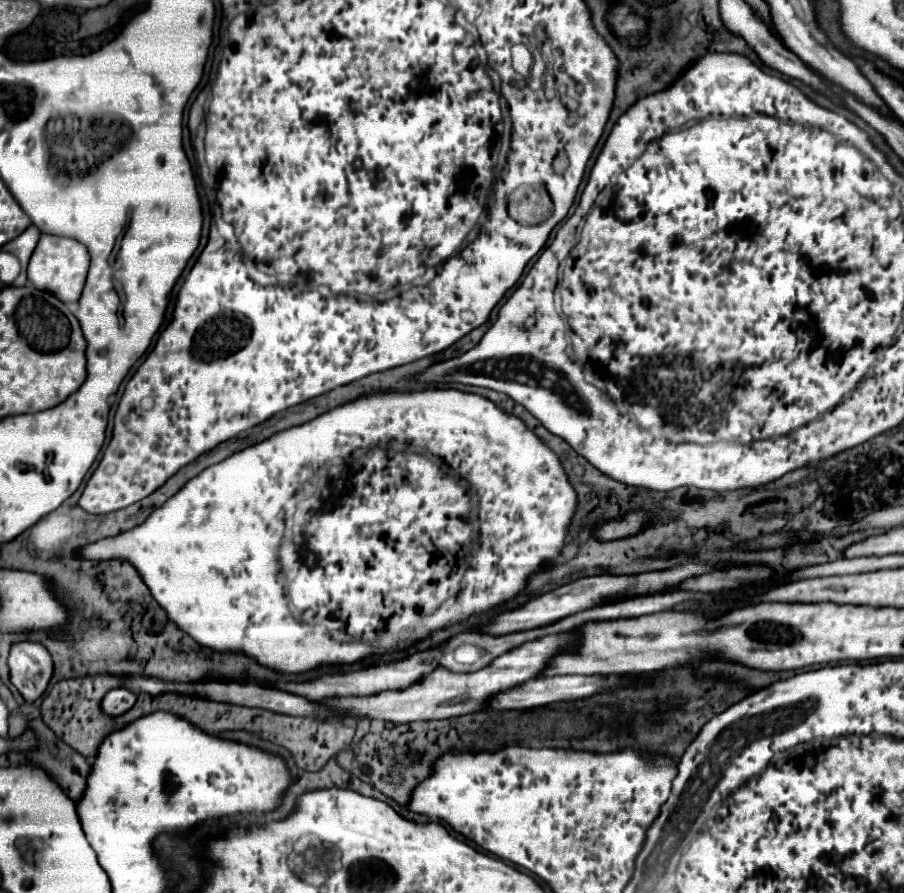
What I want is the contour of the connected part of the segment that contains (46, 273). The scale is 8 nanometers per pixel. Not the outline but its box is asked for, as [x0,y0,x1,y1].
[28,234,90,304]

